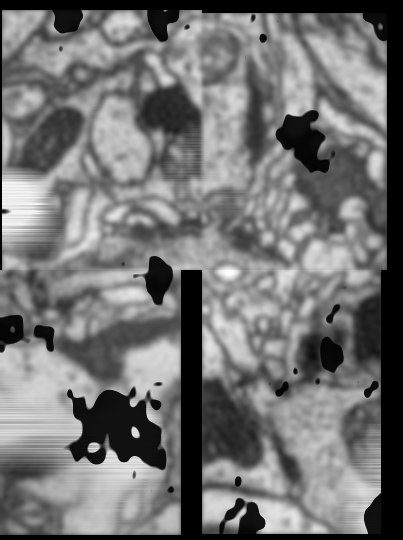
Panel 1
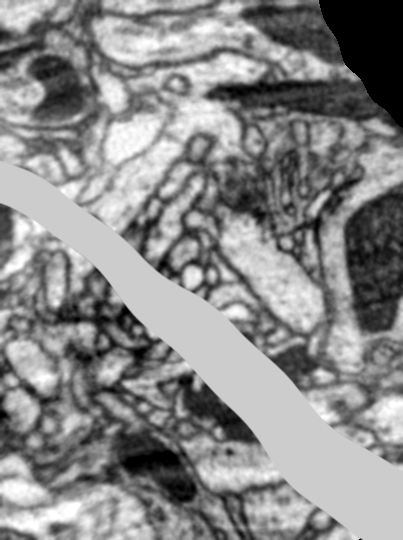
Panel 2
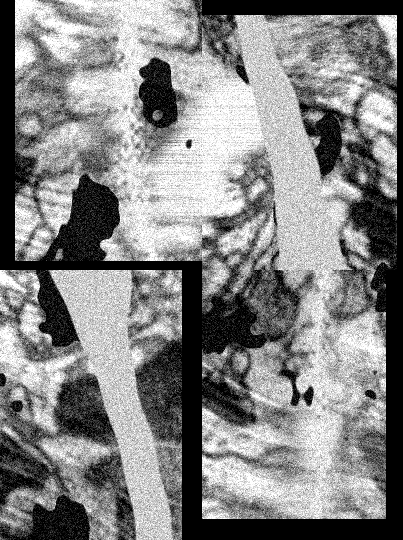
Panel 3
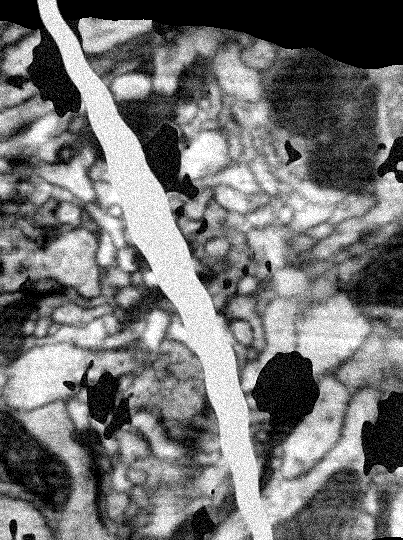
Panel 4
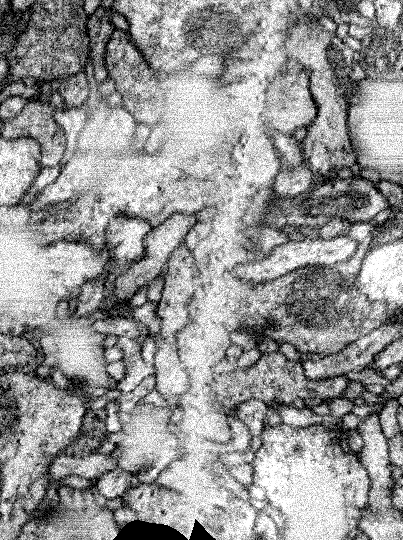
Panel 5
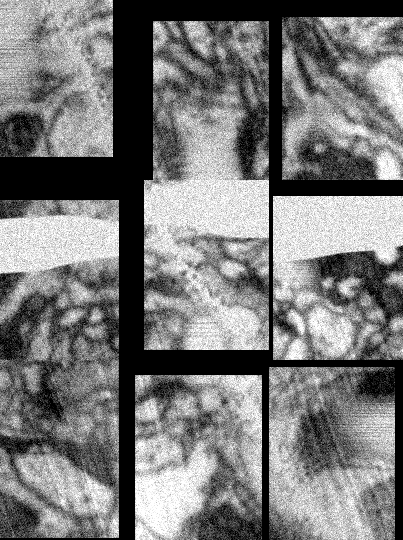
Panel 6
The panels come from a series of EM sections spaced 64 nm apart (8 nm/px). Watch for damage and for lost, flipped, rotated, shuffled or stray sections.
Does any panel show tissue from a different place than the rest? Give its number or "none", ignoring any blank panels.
5

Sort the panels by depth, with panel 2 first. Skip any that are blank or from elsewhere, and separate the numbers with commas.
2, 3, 4, 6, 1

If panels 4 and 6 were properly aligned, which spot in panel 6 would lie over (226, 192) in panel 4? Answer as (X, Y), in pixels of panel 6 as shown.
(298, 351)

